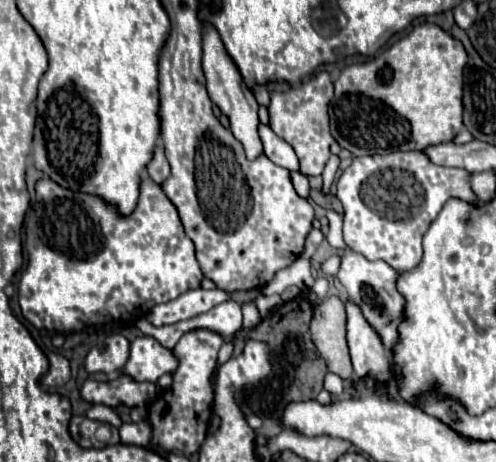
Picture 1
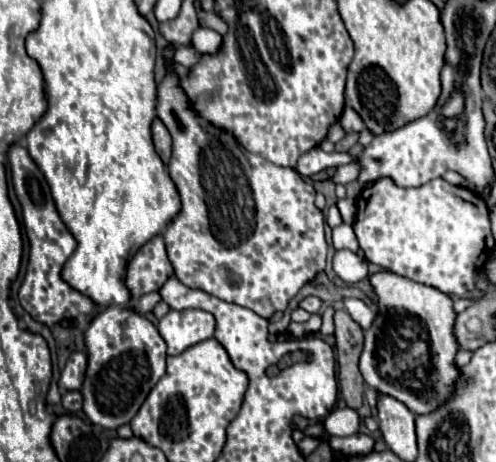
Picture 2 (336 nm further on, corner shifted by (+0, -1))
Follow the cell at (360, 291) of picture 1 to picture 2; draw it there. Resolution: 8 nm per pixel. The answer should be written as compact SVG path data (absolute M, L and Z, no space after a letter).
M391 271L369 275L375 295L375 323L365 331L359 369L367 385L387 393L409 407L415 415L429 415L455 397L461 367L455 365L459 343L455 343L453 299L435 287L415 283Z

